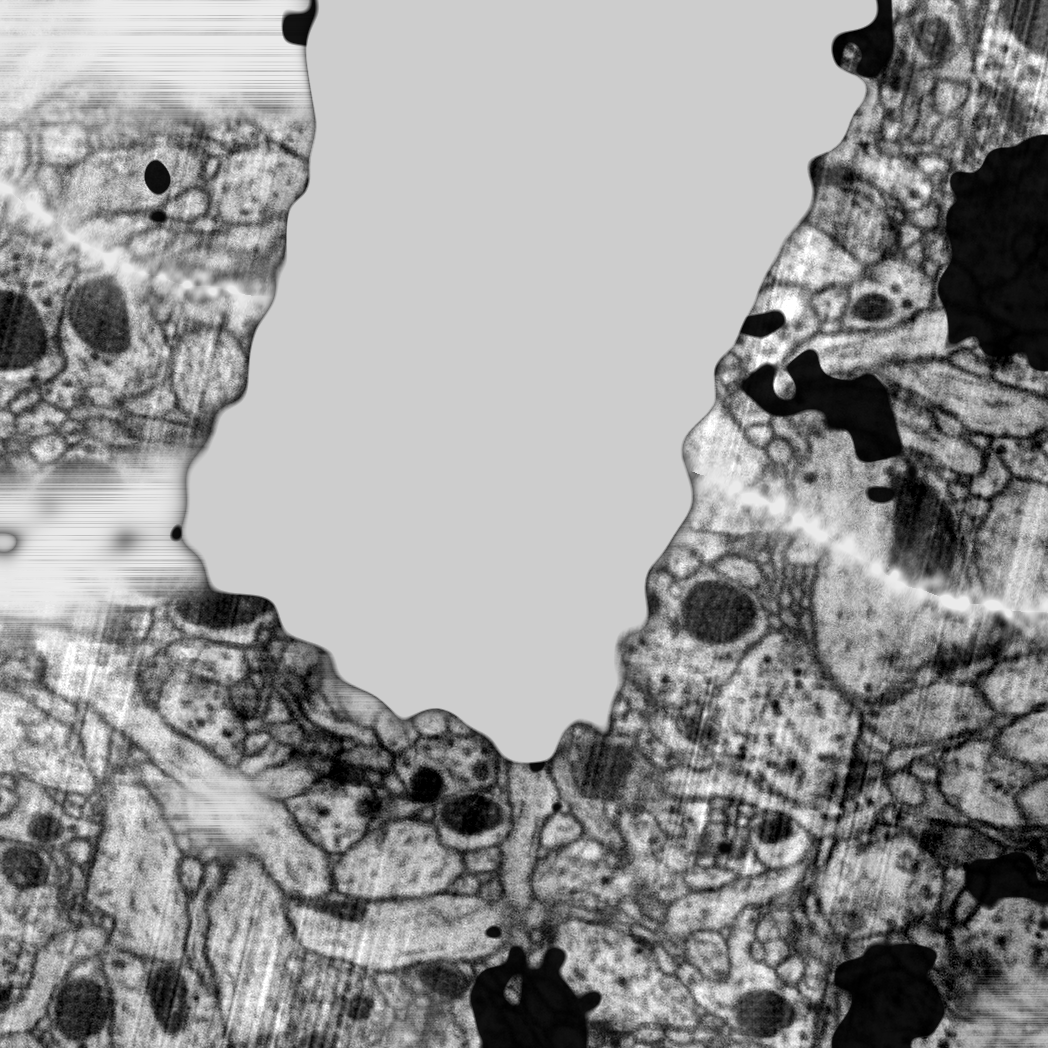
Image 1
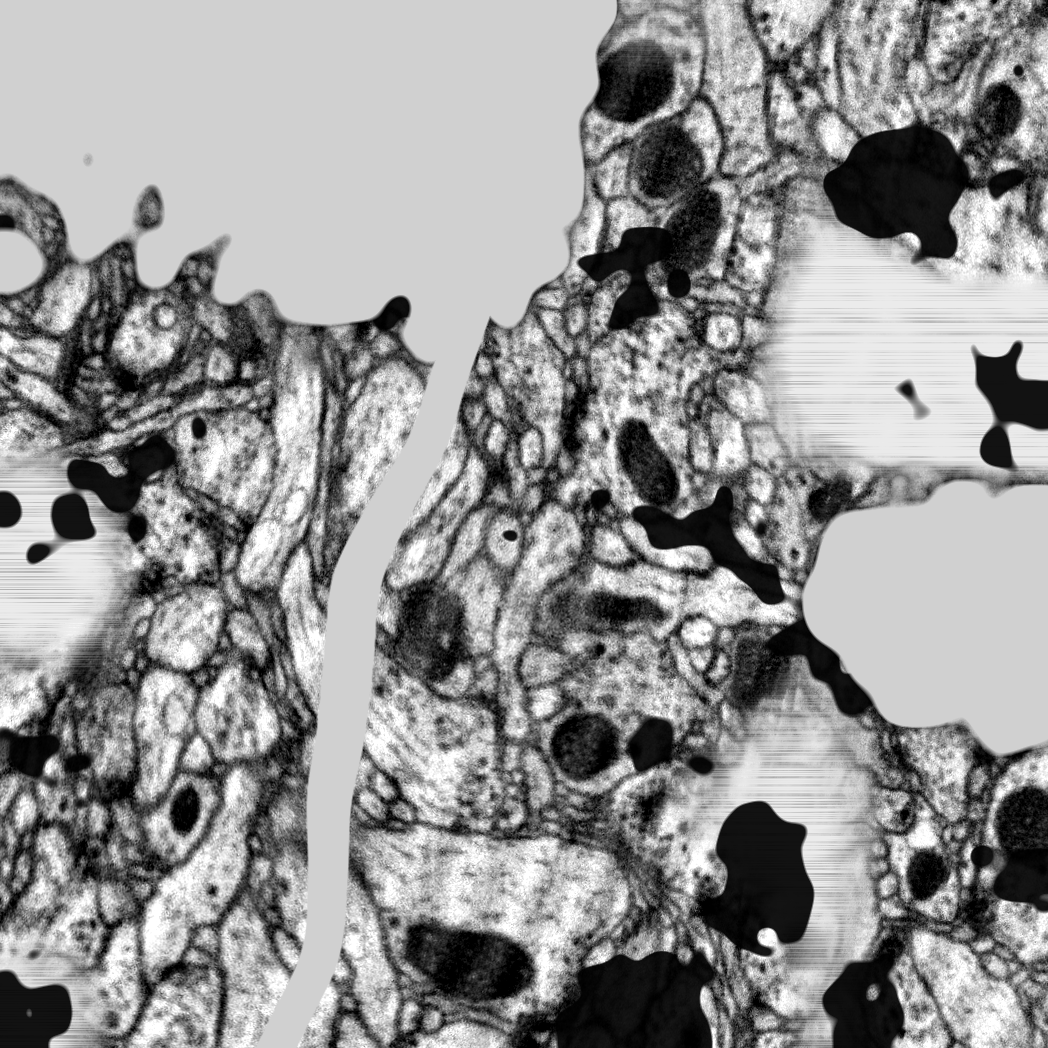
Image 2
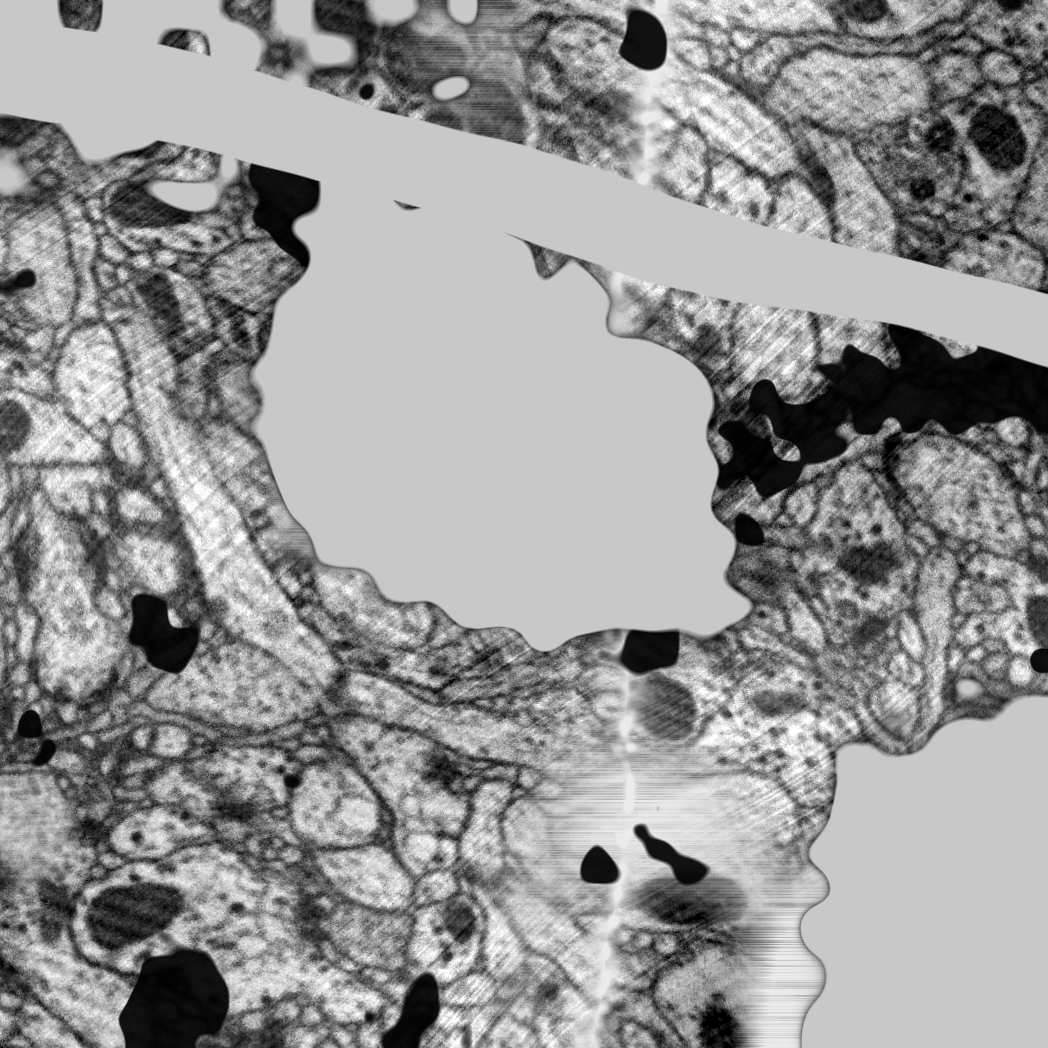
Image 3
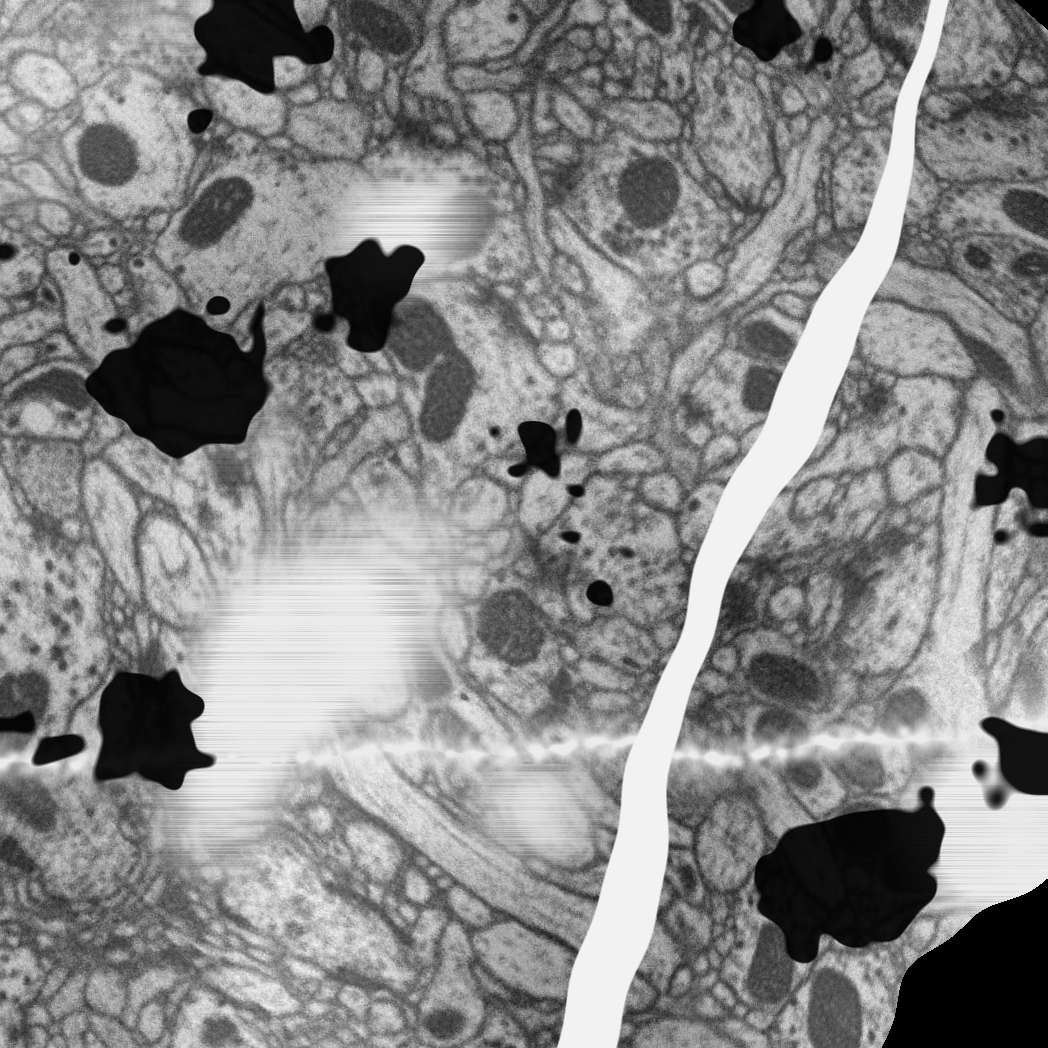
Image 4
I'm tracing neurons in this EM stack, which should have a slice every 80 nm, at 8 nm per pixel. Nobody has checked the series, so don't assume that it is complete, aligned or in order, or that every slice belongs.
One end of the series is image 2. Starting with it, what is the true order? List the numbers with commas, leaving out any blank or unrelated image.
2, 1, 3, 4

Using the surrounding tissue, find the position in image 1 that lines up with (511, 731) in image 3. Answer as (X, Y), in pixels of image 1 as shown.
(695, 443)

